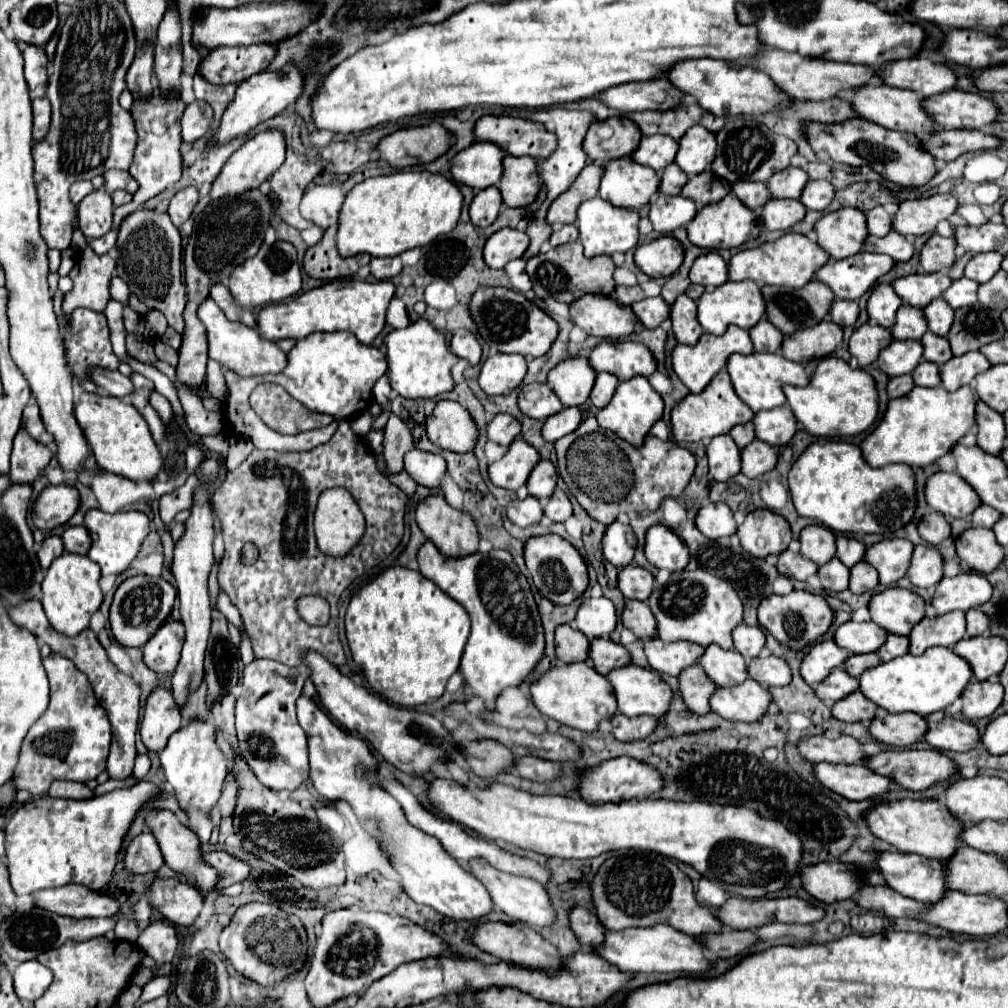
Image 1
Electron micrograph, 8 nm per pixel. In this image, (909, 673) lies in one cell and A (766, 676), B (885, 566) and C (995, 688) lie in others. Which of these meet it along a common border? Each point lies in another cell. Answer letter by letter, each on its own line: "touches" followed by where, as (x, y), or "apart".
A: apart
B: apart
C: touches (966, 687)

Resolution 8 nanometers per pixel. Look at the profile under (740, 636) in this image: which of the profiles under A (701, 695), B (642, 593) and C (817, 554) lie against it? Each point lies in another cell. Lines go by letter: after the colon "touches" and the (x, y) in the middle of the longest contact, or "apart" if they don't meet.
A: apart
B: apart
C: apart

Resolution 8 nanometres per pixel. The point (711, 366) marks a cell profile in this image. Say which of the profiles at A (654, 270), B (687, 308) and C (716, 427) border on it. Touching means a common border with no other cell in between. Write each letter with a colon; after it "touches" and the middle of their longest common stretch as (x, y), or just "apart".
A: apart
B: touches (689, 344)
C: touches (707, 384)

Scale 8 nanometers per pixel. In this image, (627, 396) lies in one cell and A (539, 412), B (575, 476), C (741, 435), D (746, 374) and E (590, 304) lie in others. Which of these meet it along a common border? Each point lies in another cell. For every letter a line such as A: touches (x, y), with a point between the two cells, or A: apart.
A: apart
B: touches (618, 436)
C: apart
D: apart
E: apart

